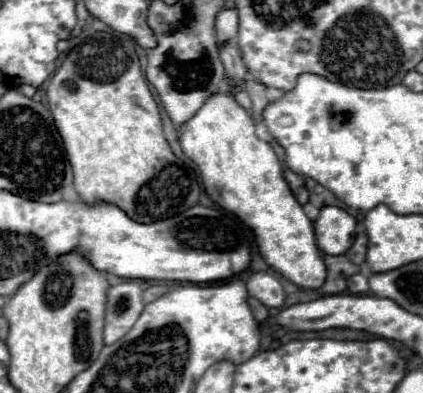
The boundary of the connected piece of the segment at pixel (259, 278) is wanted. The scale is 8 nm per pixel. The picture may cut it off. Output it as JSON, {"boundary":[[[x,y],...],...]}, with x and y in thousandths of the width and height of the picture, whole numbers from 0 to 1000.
{"boundary":[[[598,692],[584,712],[584,738],[589,753],[617,763],[631,784],[660,784],[674,768],[669,718],[636,692]]]}

